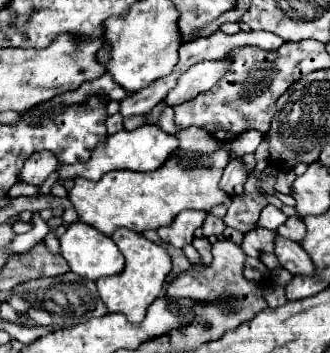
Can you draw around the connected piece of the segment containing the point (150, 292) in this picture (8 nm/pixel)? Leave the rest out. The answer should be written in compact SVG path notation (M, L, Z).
M119 228L111 234L111 238L117 244L117 248L121 250L121 254L125 256L125 268L123 268L121 274L99 278L95 282L97 290L99 290L99 296L101 296L103 304L109 308L109 312L121 312L131 322L141 322L145 312L147 312L147 306L159 296L159 292L163 288L165 276L171 270L171 258L159 244L149 242L139 232Z

